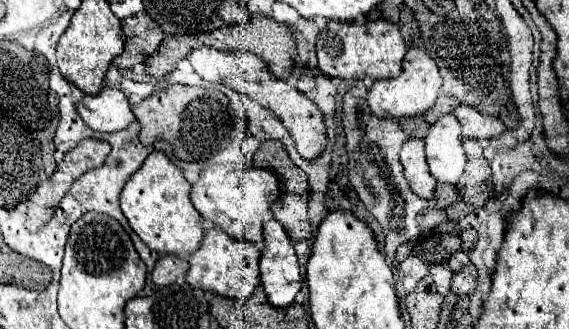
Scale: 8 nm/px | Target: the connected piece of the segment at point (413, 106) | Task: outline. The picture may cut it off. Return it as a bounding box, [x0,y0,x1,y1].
[368,45,442,117]

